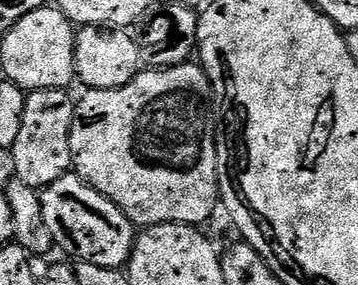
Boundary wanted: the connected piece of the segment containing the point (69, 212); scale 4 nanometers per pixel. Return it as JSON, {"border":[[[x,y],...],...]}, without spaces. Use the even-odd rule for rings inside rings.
{"border":[[[74,173],[62,175],[53,185],[39,191],[41,213],[45,213],[45,225],[53,233],[56,248],[64,251],[72,260],[92,263],[98,267],[126,268],[127,260],[135,244],[137,228],[126,213],[113,201],[109,201],[97,189]]]}

